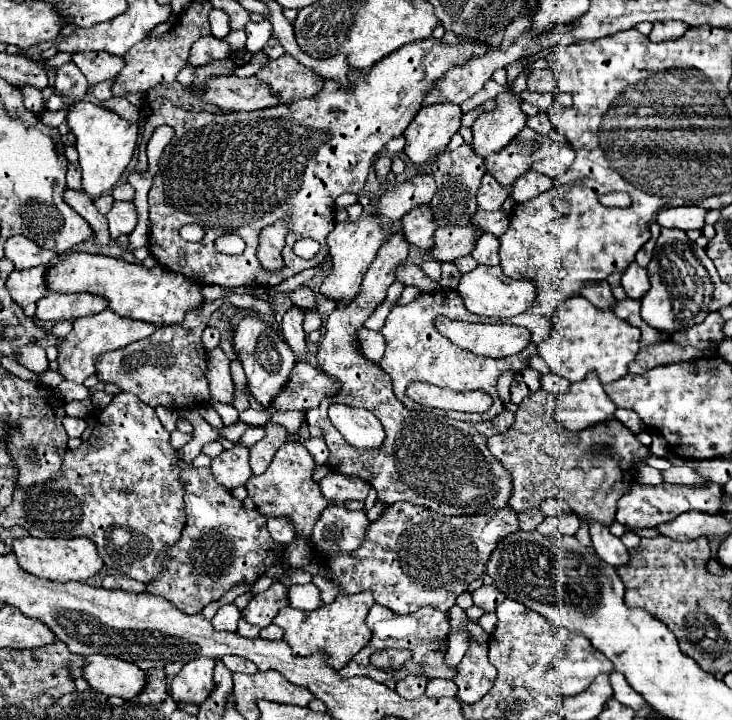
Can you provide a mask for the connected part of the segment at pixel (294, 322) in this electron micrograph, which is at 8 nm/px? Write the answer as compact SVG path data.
M292 307L280 323L282 333L284 333L284 341L288 343L288 347L292 349L292 353L296 355L298 361L306 361L306 357L308 357L308 345L304 341L306 333L302 331L302 319L304 319L304 311Z

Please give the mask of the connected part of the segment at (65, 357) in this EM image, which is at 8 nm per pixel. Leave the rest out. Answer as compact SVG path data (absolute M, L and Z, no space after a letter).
M104 309L102 313L96 313L96 315L80 317L80 319L74 321L74 327L66 335L66 339L58 345L58 365L60 365L60 373L68 381L84 383L86 377L94 375L94 363L96 363L96 357L100 353L122 349L122 347L126 347L126 345L130 345L134 341L140 341L144 337L150 337L156 329L158 329L156 325L148 325L144 321L120 317L120 315L112 313L110 309Z

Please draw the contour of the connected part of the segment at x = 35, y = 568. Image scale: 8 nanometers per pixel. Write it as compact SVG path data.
M36 537L16 539L16 541L12 541L12 553L16 555L16 561L24 571L28 571L36 577L62 581L62 583L86 581L88 577L96 575L104 567L104 561L100 559L94 543L84 539L84 537L74 537L74 539L36 539Z

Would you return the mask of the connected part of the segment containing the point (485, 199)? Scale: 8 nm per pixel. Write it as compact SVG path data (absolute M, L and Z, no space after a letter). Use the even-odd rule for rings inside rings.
M486 173L482 177L476 201L478 201L478 207L484 211L498 211L508 195L510 195L510 189L500 187L500 183L494 181L494 177L490 173Z

